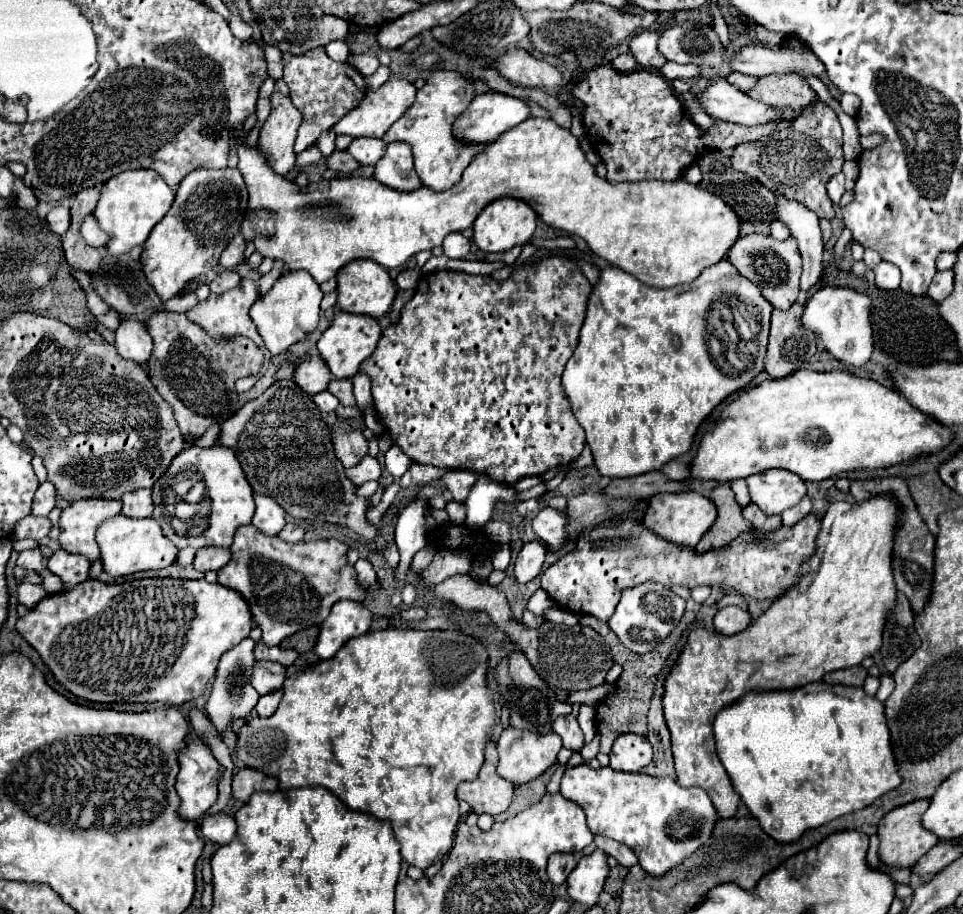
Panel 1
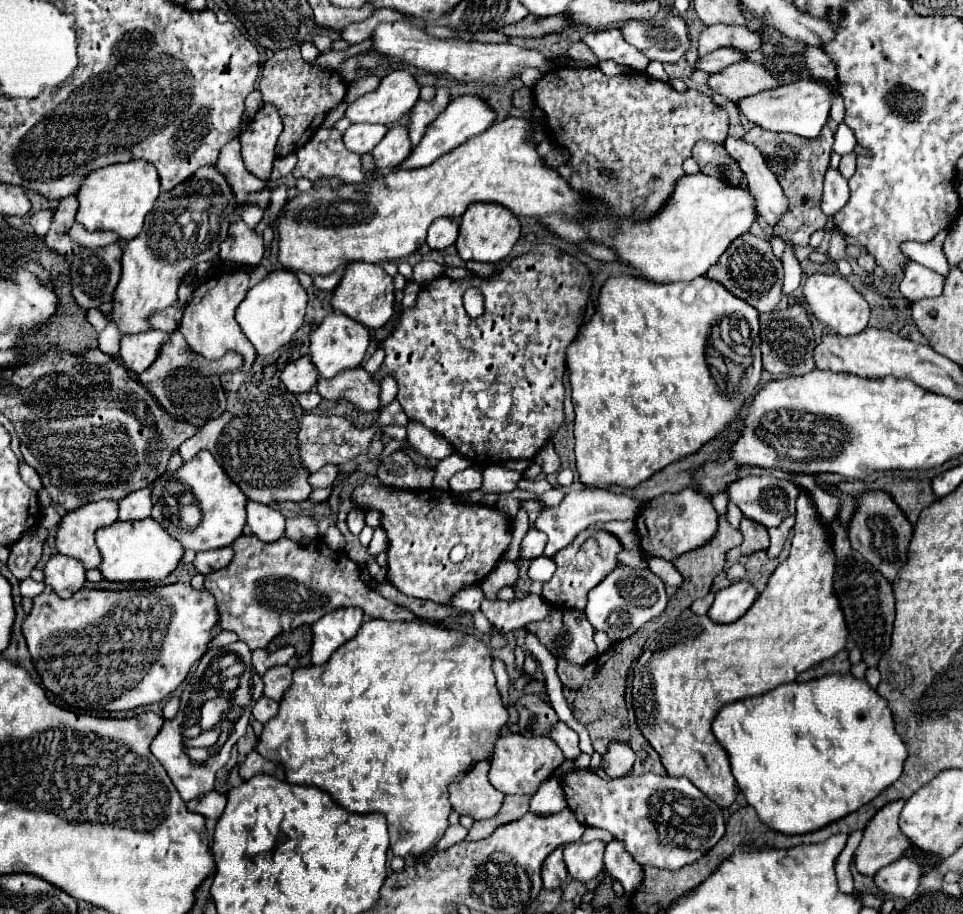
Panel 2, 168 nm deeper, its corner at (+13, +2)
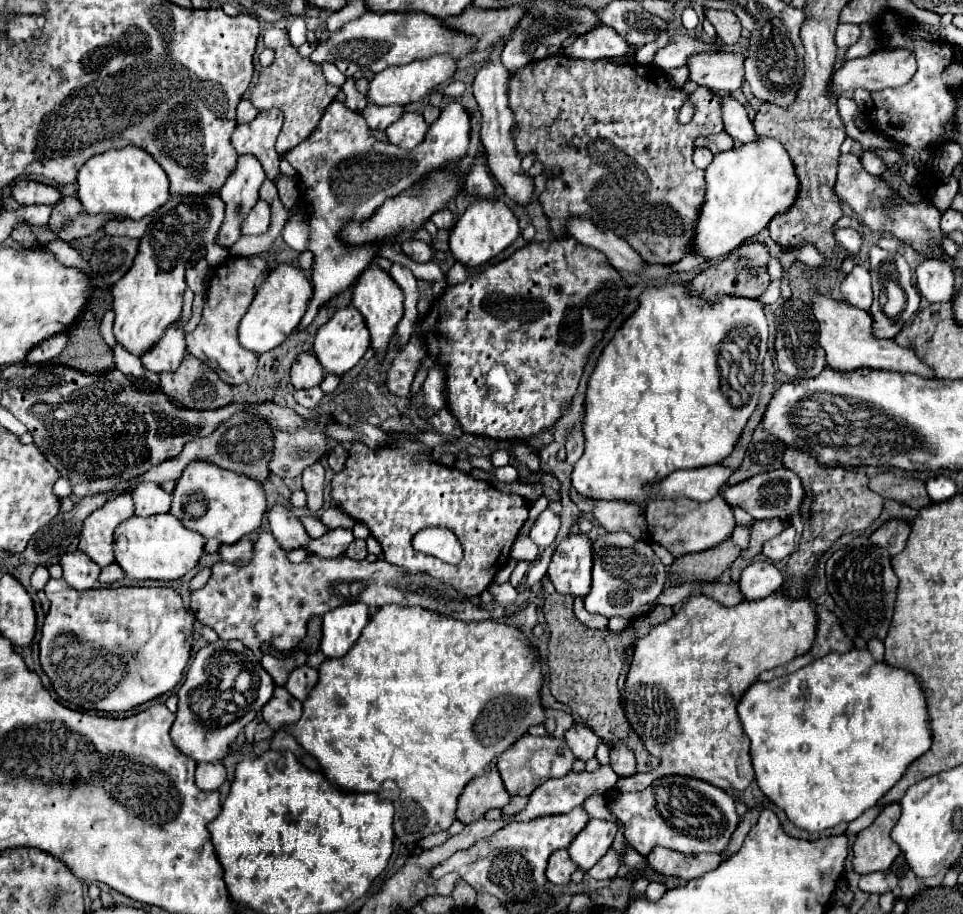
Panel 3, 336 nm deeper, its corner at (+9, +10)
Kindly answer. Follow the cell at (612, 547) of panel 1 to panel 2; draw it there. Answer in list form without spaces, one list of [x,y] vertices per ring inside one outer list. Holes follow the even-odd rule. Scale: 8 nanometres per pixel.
[[[588,528],[576,536],[576,540],[562,548],[556,556],[554,562],[558,564],[554,576],[544,584],[542,588],[542,598],[548,600],[550,604],[562,604],[566,608],[576,608],[584,610],[586,608],[586,596],[588,592],[618,564],[618,552],[622,550],[622,544],[618,538],[604,530]]]

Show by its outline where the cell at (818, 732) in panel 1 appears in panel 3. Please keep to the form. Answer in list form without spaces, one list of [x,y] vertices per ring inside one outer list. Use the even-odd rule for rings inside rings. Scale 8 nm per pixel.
[[[852,650],[850,654],[828,654],[826,658],[814,660],[810,666],[800,668],[798,672],[792,672],[788,676],[780,676],[770,682],[756,680],[744,692],[744,696],[738,704],[738,718],[742,722],[744,734],[750,740],[750,758],[752,758],[752,768],[754,768],[754,776],[756,776],[760,790],[764,792],[764,796],[770,802],[774,802],[780,810],[784,810],[784,814],[796,828],[802,828],[808,832],[820,832],[820,830],[832,828],[840,822],[856,820],[864,810],[872,808],[878,802],[878,798],[882,798],[898,782],[898,778],[906,772],[910,762],[914,758],[922,756],[932,744],[930,726],[928,726],[928,718],[926,718],[926,700],[918,686],[918,680],[910,672],[894,670],[894,668],[886,666],[884,662],[876,662],[868,650]]]

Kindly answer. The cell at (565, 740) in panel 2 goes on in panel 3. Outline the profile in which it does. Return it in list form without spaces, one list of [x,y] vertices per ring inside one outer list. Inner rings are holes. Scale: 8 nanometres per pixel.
[[[574,724],[566,734],[564,734],[570,750],[574,752],[576,758],[580,760],[590,760],[594,758],[596,746],[600,744],[600,738],[592,734],[592,730],[584,724]]]

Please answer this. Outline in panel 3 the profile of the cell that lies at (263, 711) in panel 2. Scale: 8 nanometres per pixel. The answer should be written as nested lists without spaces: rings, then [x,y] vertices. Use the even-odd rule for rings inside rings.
[[[276,686],[272,698],[268,700],[268,704],[262,708],[262,716],[264,720],[270,724],[270,728],[278,730],[282,724],[290,724],[296,722],[302,714],[302,702],[296,700],[294,696],[288,694],[286,688]]]

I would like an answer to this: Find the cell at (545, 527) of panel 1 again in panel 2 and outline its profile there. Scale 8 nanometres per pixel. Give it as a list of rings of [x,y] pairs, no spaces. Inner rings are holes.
[[[584,488],[584,490],[574,490],[566,494],[564,502],[556,508],[544,508],[540,516],[534,520],[534,528],[544,532],[548,536],[548,544],[544,550],[544,556],[552,558],[556,552],[566,548],[578,532],[586,530],[592,524],[598,522],[610,522],[610,520],[634,520],[640,510],[648,506],[648,500],[636,500],[630,494],[614,494],[610,490],[596,490],[596,488]]]

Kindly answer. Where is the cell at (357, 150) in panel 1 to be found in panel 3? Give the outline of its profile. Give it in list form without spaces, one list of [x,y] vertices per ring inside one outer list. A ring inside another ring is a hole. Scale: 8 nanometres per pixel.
[[[366,106],[362,116],[366,118],[366,124],[370,130],[386,130],[392,122],[396,122],[402,116],[404,108],[400,106]]]

